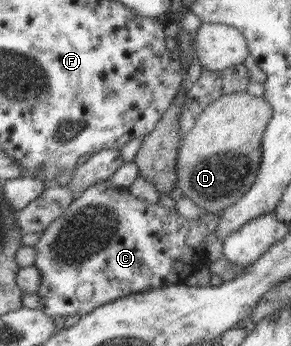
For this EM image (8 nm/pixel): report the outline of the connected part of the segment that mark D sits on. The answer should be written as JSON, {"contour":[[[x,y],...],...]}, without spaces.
{"contour":[[[246,91],[222,95],[201,111],[193,127],[184,133],[177,148],[175,164],[176,187],[197,207],[209,214],[220,214],[228,205],[235,203],[256,178],[261,159],[260,139],[265,126],[271,120],[271,106],[260,96],[255,97]]]}

